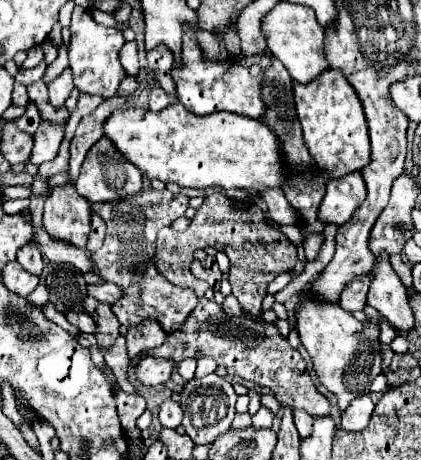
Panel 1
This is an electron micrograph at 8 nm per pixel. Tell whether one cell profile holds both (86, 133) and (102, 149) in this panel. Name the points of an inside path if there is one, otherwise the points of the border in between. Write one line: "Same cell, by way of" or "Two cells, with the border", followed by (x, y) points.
Two cells, with the border (74, 185), (79, 177), (87, 152), (97, 140), (103, 137)

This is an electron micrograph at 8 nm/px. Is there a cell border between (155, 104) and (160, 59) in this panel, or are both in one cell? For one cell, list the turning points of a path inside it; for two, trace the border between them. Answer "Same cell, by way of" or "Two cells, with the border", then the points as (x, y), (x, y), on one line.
Two cells, with the border (155, 84), (157, 84), (158, 87), (161, 87), (165, 91), (165, 94), (168, 94), (169, 96), (172, 96), (174, 99), (177, 100)

